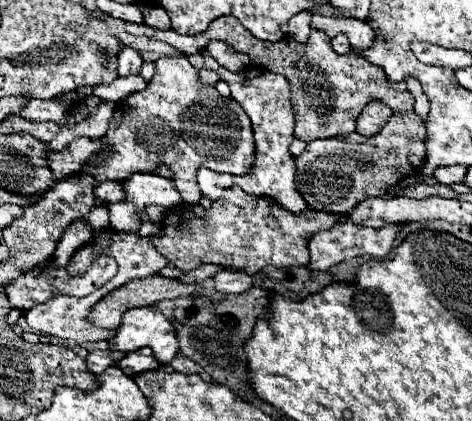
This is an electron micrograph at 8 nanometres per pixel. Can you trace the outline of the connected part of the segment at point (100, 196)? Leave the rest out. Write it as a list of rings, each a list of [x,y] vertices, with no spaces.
[[[102,182],[102,184],[98,184],[94,188],[94,198],[96,198],[98,204],[100,202],[110,204],[110,202],[124,200],[126,198],[126,192],[124,192],[124,188],[118,182]]]

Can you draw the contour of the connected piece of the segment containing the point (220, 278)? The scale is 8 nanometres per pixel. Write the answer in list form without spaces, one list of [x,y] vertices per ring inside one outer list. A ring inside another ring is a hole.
[[[220,270],[212,276],[214,280],[214,288],[222,294],[238,294],[238,292],[246,292],[254,278],[246,276],[242,272],[230,272],[230,270]]]

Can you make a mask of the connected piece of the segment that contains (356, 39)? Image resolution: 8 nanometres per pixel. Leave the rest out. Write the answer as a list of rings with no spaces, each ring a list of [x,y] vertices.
[[[312,14],[312,28],[324,28],[330,38],[336,34],[346,34],[352,48],[366,50],[370,44],[374,44],[374,32],[366,20],[354,20],[354,18],[328,18],[320,14]]]

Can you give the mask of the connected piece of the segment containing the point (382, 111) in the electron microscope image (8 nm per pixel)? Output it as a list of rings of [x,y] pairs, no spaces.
[[[372,100],[366,104],[362,114],[356,120],[356,132],[362,136],[374,136],[382,130],[386,120],[392,116],[392,108],[382,104],[380,100]]]

